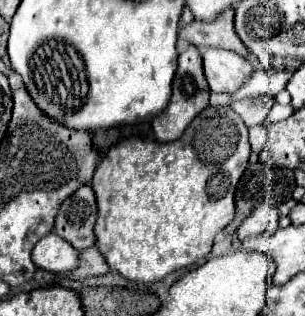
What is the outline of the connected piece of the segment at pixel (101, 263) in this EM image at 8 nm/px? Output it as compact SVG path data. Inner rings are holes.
M91 246L91 248L81 250L81 254L79 254L79 266L75 270L67 272L65 278L85 280L89 276L101 276L101 274L107 274L107 272L109 272L109 266L107 266L105 258L97 250L97 246Z

